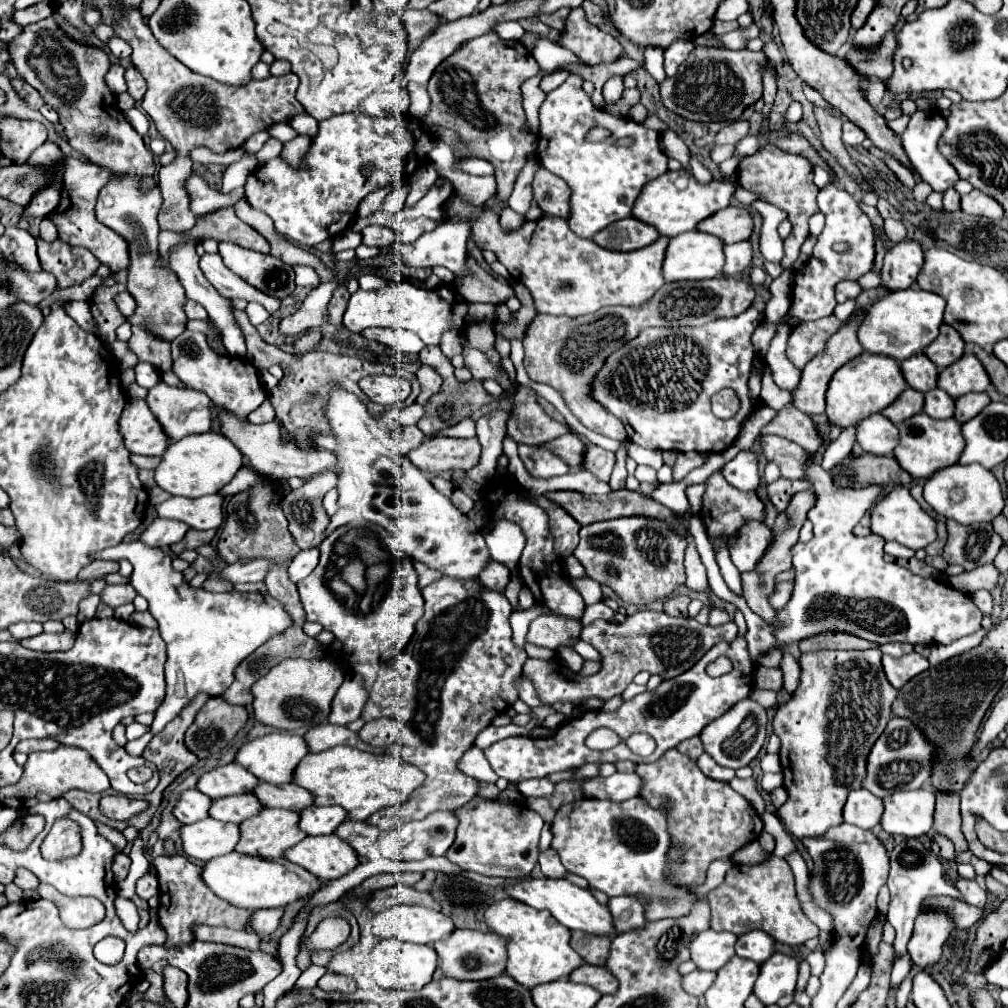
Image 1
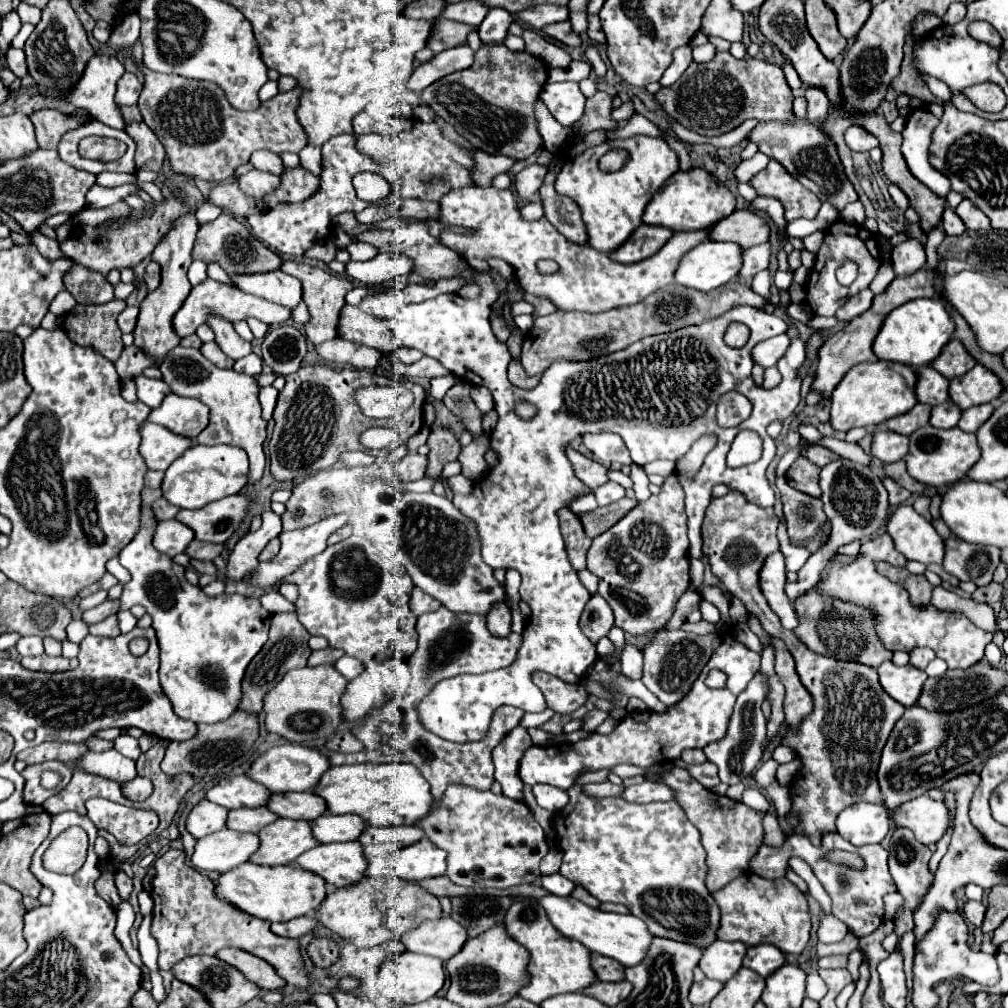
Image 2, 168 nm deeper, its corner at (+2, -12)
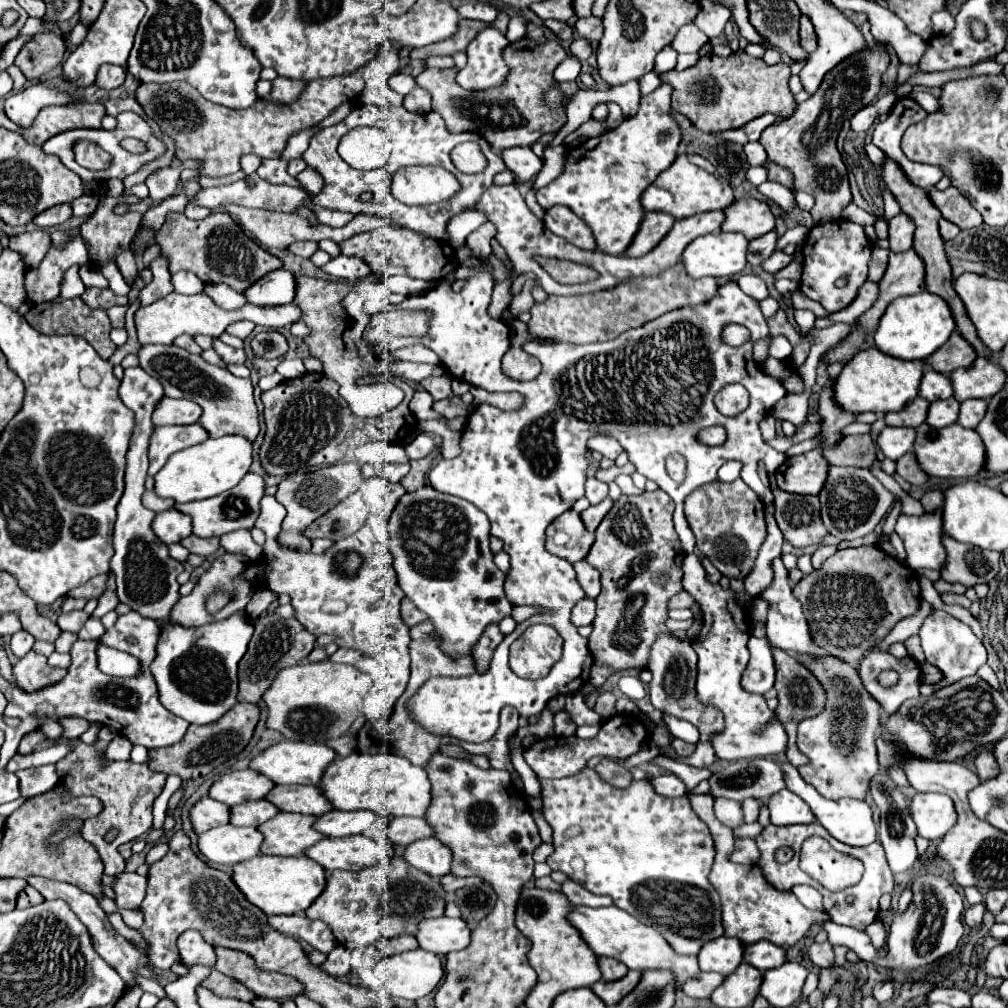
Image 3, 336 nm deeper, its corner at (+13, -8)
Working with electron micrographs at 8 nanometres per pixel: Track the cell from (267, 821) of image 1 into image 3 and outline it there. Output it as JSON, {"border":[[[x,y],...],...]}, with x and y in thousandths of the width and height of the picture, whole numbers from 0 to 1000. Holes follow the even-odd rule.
{"border":[[[276,806],[270,813],[256,819],[262,827],[258,845],[268,849],[300,849],[304,841],[321,831],[310,821],[312,813],[312,810]]]}

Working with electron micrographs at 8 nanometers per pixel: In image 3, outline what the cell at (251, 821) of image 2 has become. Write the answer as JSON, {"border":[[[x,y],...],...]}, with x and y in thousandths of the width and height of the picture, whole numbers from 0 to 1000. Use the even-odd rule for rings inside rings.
{"border":[[[266,794],[236,798],[234,802],[228,802],[228,817],[232,817],[232,819],[258,819],[260,815],[268,813],[274,808],[276,808],[276,802],[272,802]]]}

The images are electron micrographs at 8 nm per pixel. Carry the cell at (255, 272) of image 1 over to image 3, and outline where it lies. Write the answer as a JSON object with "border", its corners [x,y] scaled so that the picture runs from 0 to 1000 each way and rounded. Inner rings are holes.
{"border":[[[278,266],[278,268],[266,270],[256,280],[252,280],[248,286],[244,286],[242,294],[250,302],[278,304],[278,302],[288,302],[292,298],[292,290],[294,290],[292,272]]]}

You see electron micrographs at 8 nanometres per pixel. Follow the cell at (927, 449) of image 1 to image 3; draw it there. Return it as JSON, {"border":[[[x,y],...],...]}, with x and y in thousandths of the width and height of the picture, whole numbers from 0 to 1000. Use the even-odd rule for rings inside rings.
{"border":[[[913,421],[909,425],[909,437],[905,442],[913,464],[921,472],[929,474],[962,474],[970,470],[976,462],[976,440],[966,427],[958,427],[952,421],[942,421],[937,425],[925,425]]]}

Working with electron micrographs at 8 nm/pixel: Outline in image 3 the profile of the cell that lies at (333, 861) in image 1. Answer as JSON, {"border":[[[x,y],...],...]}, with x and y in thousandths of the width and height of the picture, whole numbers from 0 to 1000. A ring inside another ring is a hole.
{"border":[[[341,829],[341,831],[319,831],[308,839],[302,849],[315,855],[323,865],[329,863],[359,863],[369,859],[377,847],[389,849],[389,837],[375,837],[363,829]]]}

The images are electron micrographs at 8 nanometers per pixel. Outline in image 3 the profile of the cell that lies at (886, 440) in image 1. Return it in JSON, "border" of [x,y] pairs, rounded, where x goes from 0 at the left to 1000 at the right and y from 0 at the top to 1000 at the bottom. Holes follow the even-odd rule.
{"border":[[[879,423],[873,431],[871,431],[871,444],[875,446],[875,450],[883,456],[891,456],[893,452],[897,452],[899,448],[905,446],[905,437],[907,437],[907,425],[883,425]]]}

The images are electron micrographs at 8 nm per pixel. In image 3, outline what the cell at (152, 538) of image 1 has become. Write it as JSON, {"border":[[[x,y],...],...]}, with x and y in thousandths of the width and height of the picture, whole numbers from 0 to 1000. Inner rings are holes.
{"border":[[[173,504],[163,506],[155,510],[151,518],[151,528],[155,530],[155,534],[159,534],[159,538],[173,540],[190,530],[190,516],[188,512],[183,512],[181,508],[175,508]]]}

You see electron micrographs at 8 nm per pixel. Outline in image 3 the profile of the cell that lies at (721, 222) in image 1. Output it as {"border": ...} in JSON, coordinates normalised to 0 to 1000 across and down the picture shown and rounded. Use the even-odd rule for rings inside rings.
{"border":[[[730,198],[718,208],[716,230],[734,230],[748,238],[764,228],[768,228],[768,212],[762,202],[752,198]]]}

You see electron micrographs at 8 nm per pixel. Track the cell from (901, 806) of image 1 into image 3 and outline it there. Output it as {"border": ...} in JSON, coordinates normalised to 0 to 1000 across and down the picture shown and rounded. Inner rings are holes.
{"border":[[[907,788],[903,810],[919,833],[933,833],[948,815],[946,798],[937,788]]]}

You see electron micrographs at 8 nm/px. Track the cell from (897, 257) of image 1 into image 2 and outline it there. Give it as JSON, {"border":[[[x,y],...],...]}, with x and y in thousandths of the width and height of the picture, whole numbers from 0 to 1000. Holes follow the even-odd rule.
{"border":[[[902,236],[886,246],[884,258],[886,258],[886,268],[890,274],[902,274],[918,264],[916,242],[908,236]]]}

